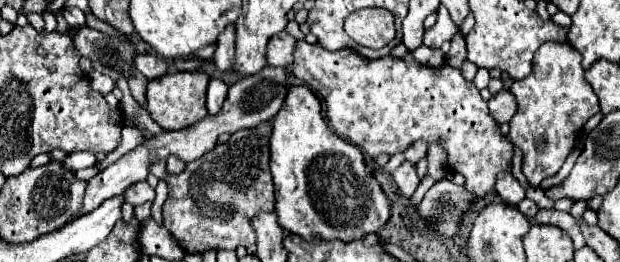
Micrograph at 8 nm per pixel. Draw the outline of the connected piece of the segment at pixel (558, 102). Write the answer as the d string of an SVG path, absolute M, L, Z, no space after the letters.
M565 41L541 45L535 53L531 75L515 81L511 93L517 99L517 113L509 121L509 141L523 151L523 175L533 187L539 187L543 179L561 169L587 119L599 113L599 101L585 79L579 53Z

